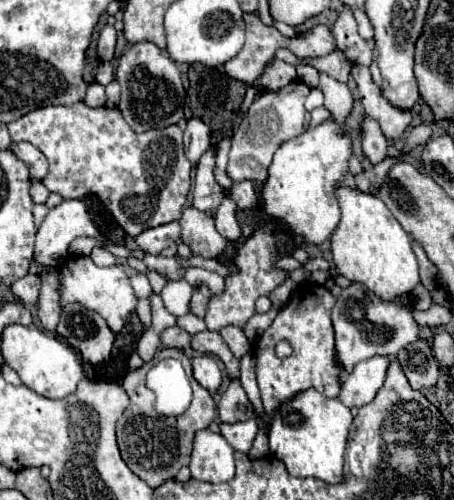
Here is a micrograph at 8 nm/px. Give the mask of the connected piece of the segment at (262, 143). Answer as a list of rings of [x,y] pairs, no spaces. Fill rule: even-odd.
[[[293,80],[291,84],[287,84],[285,88],[281,88],[279,92],[263,92],[259,96],[259,100],[255,100],[247,114],[243,116],[239,128],[233,134],[233,142],[231,142],[231,150],[229,150],[229,164],[227,164],[227,176],[233,182],[241,182],[241,180],[253,180],[253,182],[265,182],[265,170],[269,168],[275,150],[299,136],[305,130],[305,98],[309,94],[307,84],[303,84],[301,80]]]

